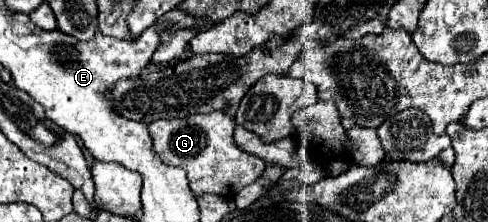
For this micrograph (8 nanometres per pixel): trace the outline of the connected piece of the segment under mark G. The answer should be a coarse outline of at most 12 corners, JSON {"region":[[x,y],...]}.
{"region":[[222,111],[148,127],[194,195],[234,197],[264,171]]}

